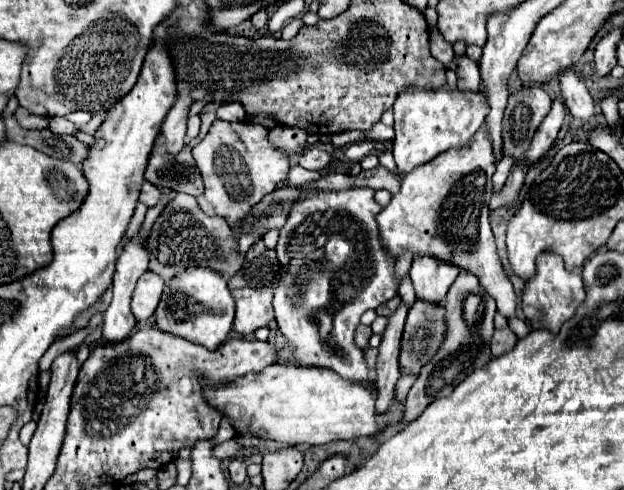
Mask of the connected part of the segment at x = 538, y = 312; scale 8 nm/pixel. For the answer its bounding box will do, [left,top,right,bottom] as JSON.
[522,250,586,334]

